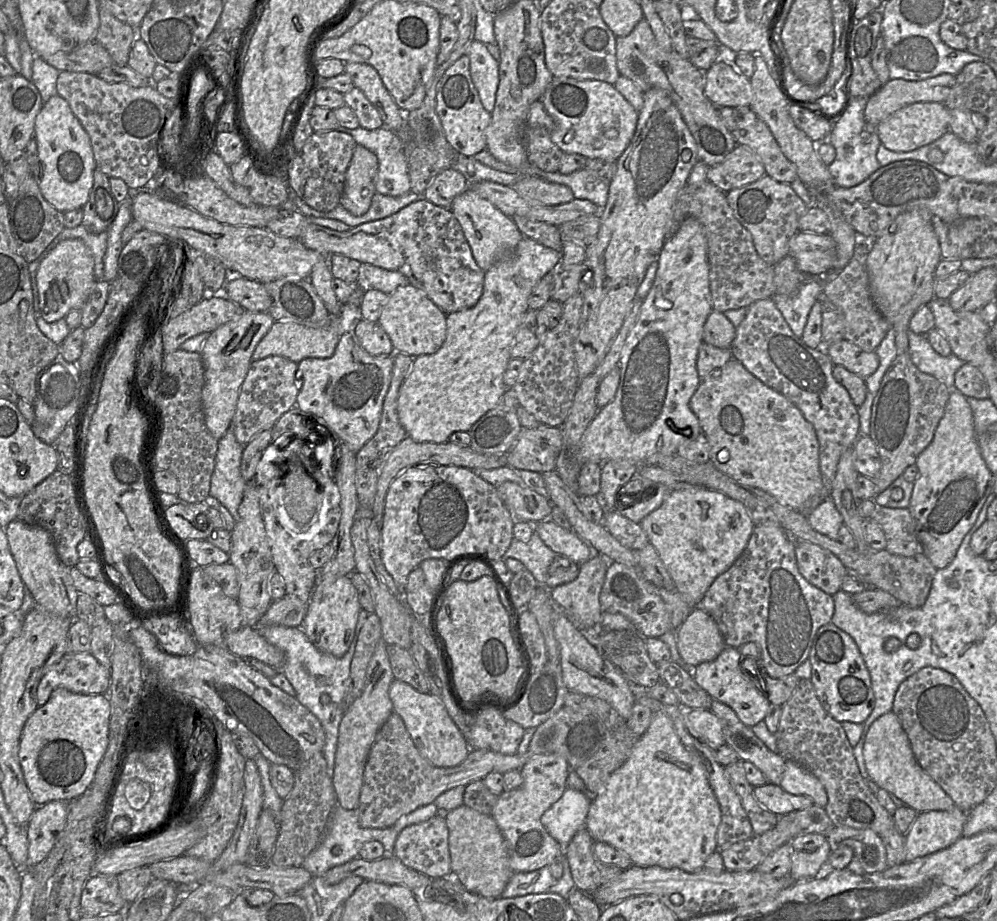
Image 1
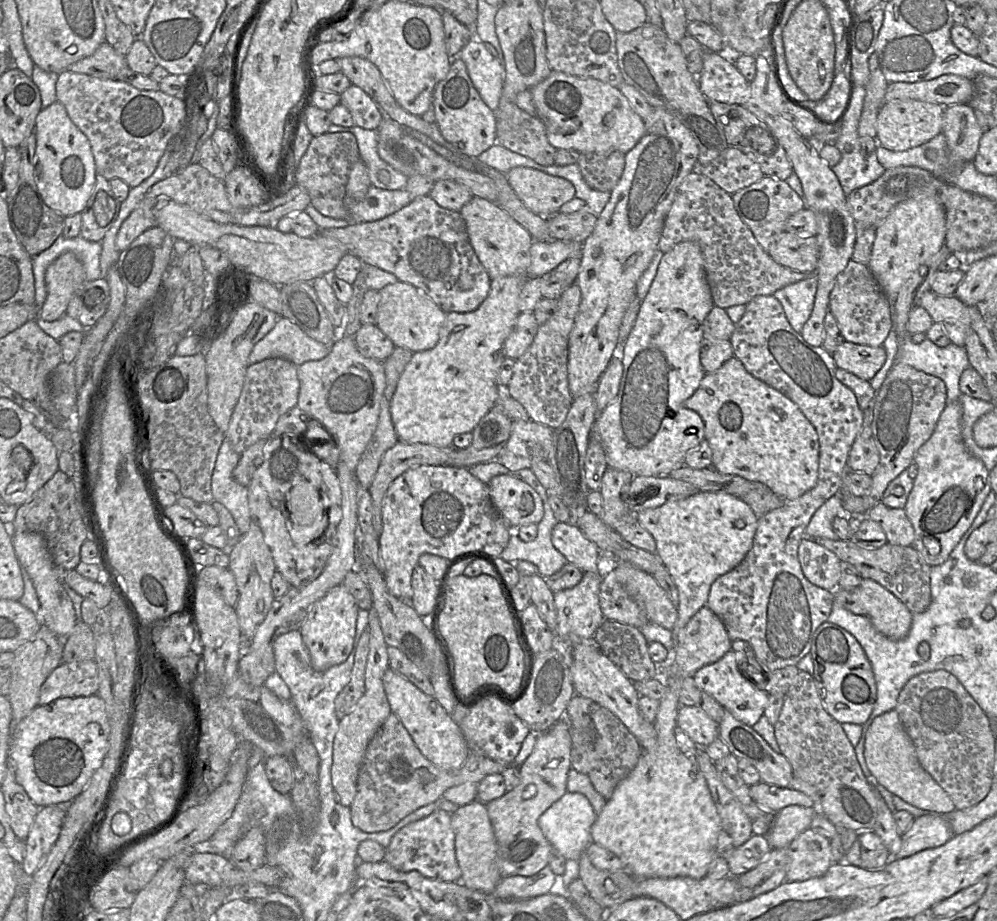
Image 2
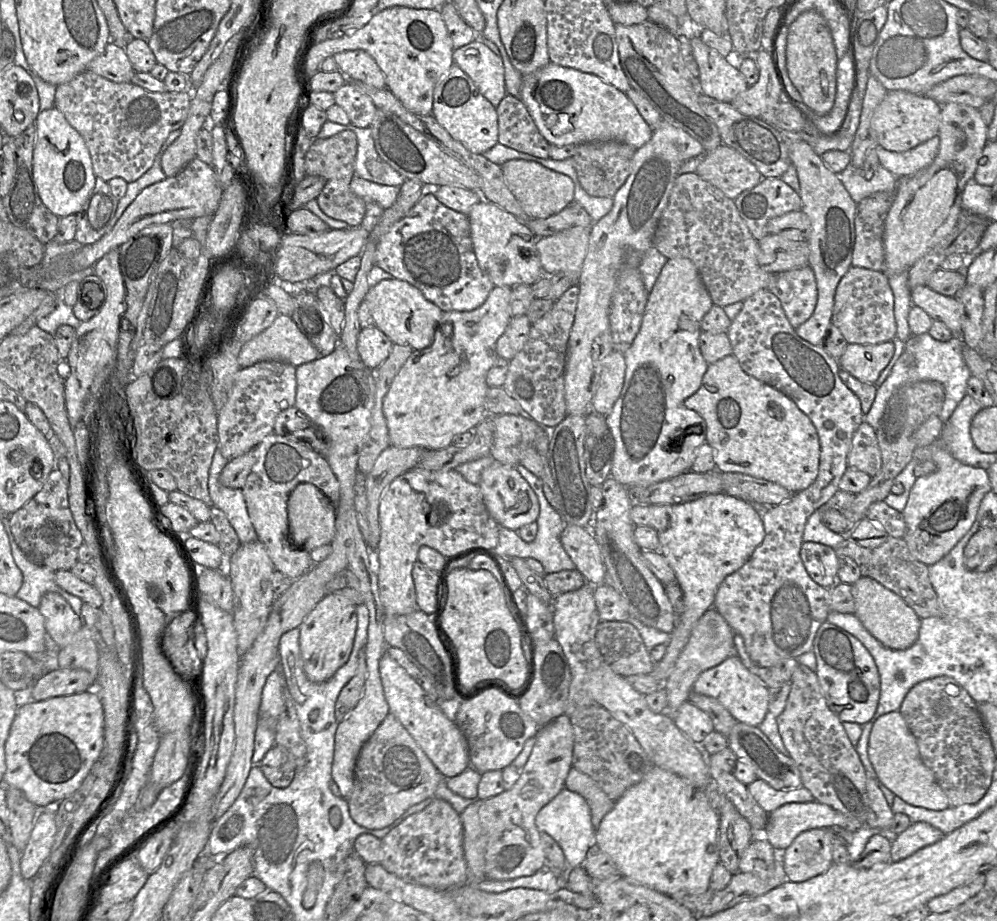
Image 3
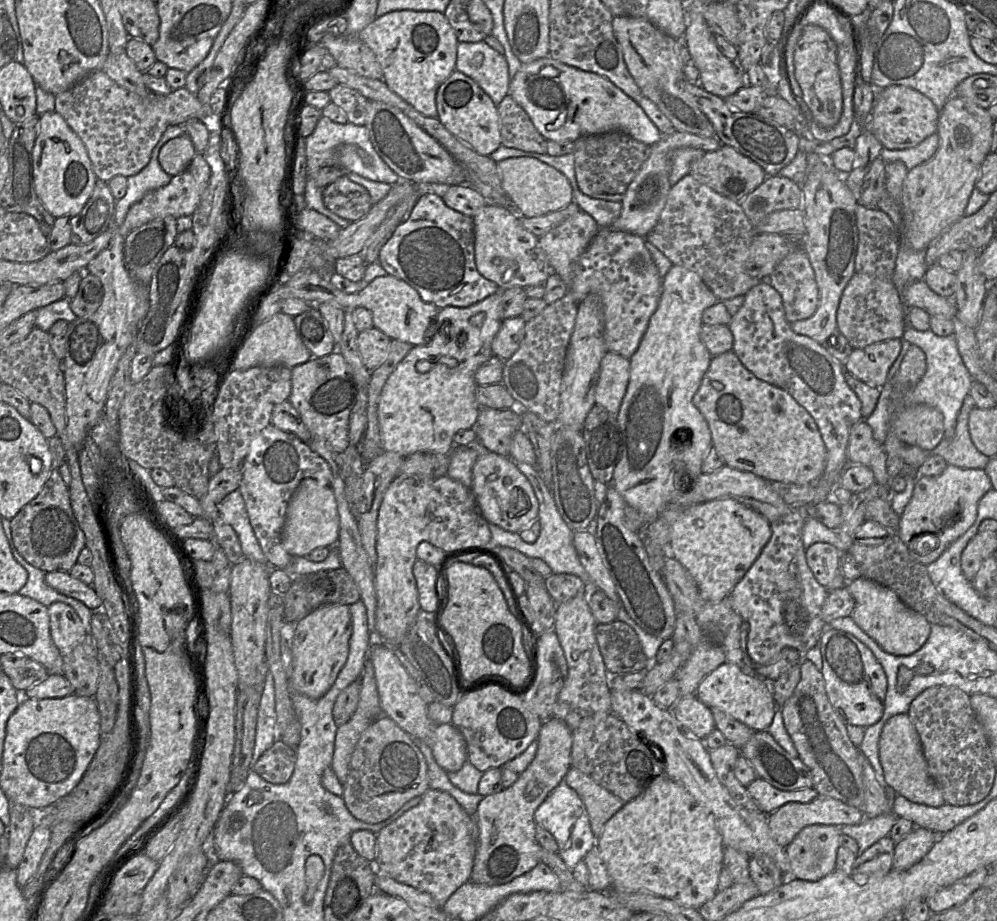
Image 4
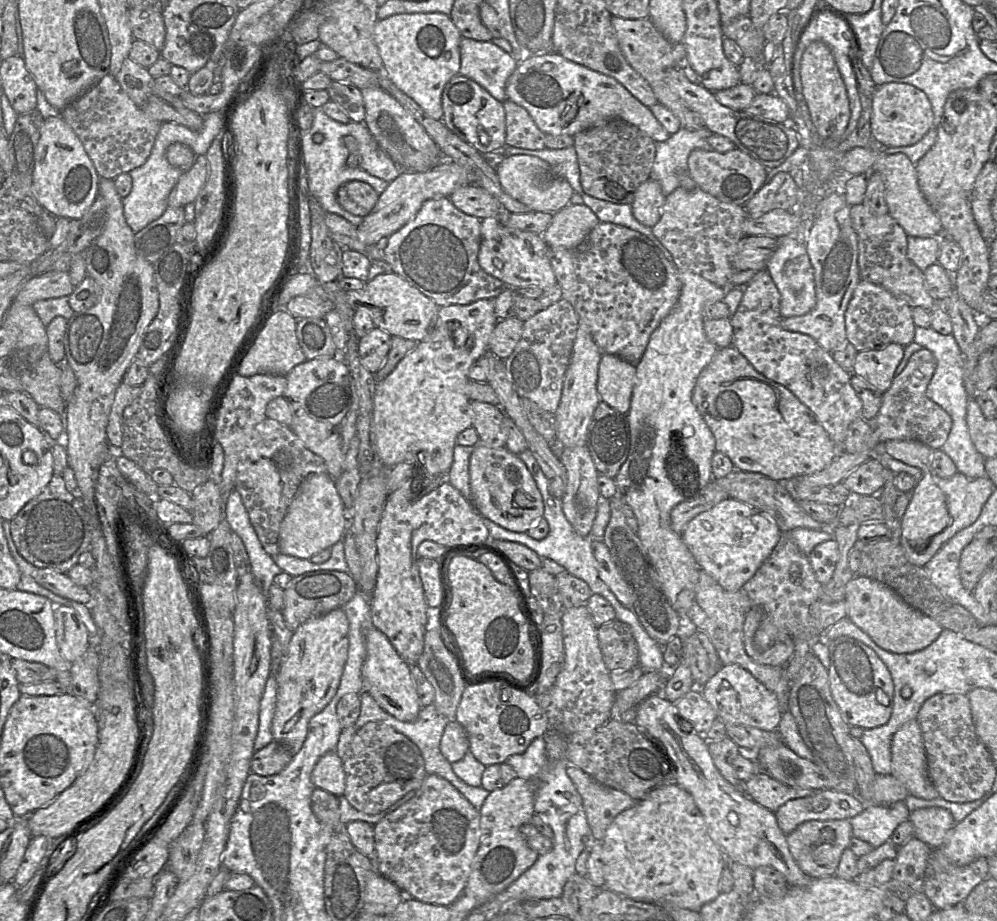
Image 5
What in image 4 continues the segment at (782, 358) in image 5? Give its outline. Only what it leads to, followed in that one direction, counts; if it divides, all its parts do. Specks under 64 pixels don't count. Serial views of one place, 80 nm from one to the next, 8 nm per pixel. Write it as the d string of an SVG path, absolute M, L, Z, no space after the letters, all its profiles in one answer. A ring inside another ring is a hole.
M767 280L758 282L745 295L744 303L732 316L729 328L733 334L733 351L742 364L758 379L786 390L814 418L827 449L827 459L822 476L814 483L815 502L831 498L832 489L848 465L847 448L852 428L861 420L862 403L845 380L845 369L812 338L795 333L787 321L779 292Z

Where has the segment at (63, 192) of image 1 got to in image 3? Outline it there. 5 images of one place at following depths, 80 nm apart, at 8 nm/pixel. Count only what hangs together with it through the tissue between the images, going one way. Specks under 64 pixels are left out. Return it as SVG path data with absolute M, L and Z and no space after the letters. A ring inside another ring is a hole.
M56 107L40 111L36 117L33 177L43 204L58 217L78 213L95 186L96 176L85 141Z

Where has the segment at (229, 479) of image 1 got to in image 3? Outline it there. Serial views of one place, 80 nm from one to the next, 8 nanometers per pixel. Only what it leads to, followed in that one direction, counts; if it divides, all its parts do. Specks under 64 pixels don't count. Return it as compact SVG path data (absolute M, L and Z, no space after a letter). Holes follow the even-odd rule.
M217 448L208 477L208 489L212 504L225 513L241 544L257 541L258 537L249 517L242 489L225 487L220 483L221 472L228 462Z

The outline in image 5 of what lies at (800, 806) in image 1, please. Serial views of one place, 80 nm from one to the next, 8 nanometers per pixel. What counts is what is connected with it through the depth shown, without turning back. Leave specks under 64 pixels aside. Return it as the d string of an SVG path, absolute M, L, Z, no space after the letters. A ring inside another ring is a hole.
M757 771L748 781L743 783L743 792L772 812L776 812L789 800L812 795L815 790L821 789L789 786L775 780L764 771Z

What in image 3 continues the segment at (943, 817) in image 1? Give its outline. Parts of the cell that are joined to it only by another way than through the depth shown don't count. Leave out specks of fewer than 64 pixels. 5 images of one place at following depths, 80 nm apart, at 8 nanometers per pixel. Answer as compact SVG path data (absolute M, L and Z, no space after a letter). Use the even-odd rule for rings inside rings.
M914 822L892 838L891 861L903 860L918 850L939 841L944 834L926 822Z

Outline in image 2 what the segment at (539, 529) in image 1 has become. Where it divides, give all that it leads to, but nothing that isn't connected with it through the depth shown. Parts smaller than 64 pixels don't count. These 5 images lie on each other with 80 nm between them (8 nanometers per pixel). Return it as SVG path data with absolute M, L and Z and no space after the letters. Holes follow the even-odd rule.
M558 522L553 528L551 540L568 562L583 572L600 572L598 560L602 551L575 524Z

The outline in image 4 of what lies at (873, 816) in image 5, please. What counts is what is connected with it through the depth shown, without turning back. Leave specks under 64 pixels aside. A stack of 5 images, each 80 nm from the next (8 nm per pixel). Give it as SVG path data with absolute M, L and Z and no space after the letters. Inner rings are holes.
M891 811L874 818L866 818L856 825L841 826L841 831L853 839L859 846L858 854L866 851L871 845L883 837L889 836L898 817Z

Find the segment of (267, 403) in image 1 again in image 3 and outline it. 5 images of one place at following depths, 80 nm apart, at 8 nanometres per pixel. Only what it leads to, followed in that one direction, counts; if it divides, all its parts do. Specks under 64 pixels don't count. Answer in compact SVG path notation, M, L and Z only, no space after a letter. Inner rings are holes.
M261 361L240 369L227 403L218 411L218 449L228 461L254 449L266 436L274 433L278 414L295 406L296 367L282 361Z

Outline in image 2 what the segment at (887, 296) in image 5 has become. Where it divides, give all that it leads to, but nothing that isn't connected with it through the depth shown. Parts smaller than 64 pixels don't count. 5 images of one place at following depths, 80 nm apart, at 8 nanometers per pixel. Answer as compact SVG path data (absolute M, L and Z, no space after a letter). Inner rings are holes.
M850 259L845 269L838 275L830 293L829 310L837 320L838 327L845 341L871 347L883 346L893 329L893 305L881 290L869 267Z

